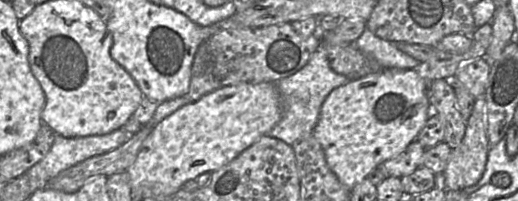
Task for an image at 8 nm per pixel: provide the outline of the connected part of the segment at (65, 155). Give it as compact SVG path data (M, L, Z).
M122 129L105 135L78 138L66 138L56 134L49 152L24 174L29 178L39 178L49 181L61 171L81 161L122 146L132 135L132 133L127 133Z

